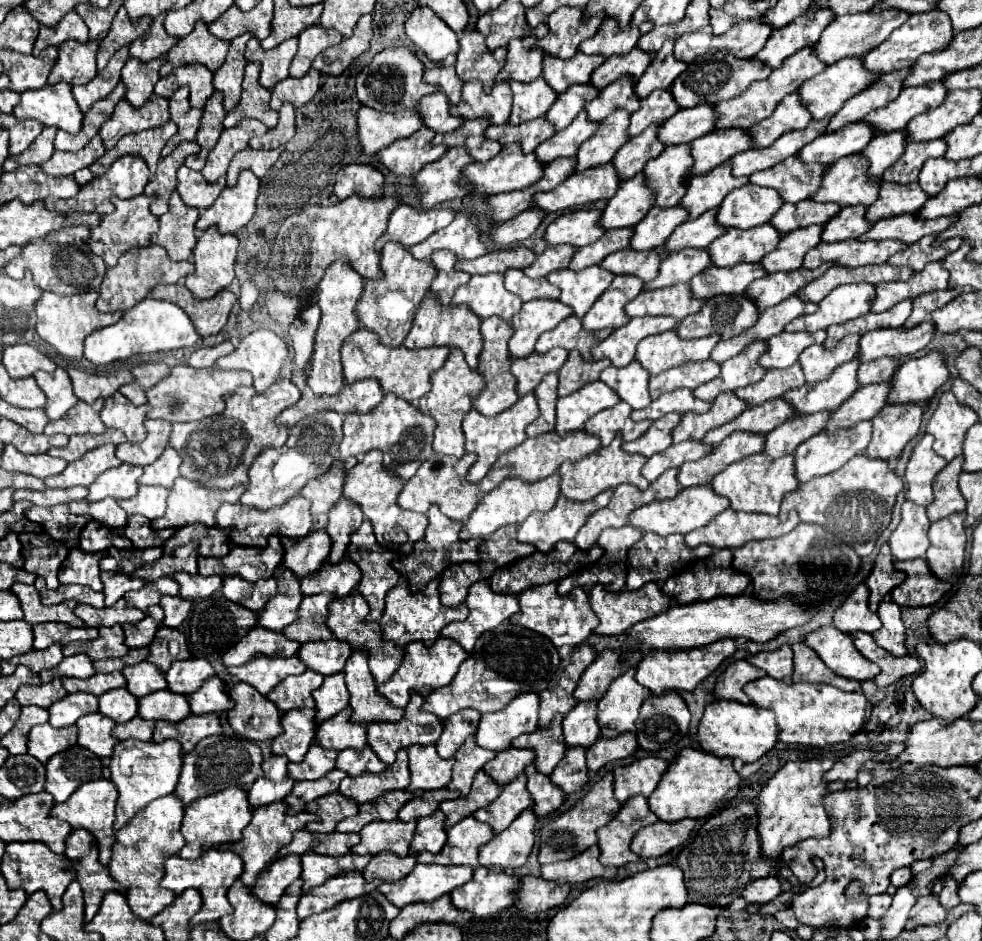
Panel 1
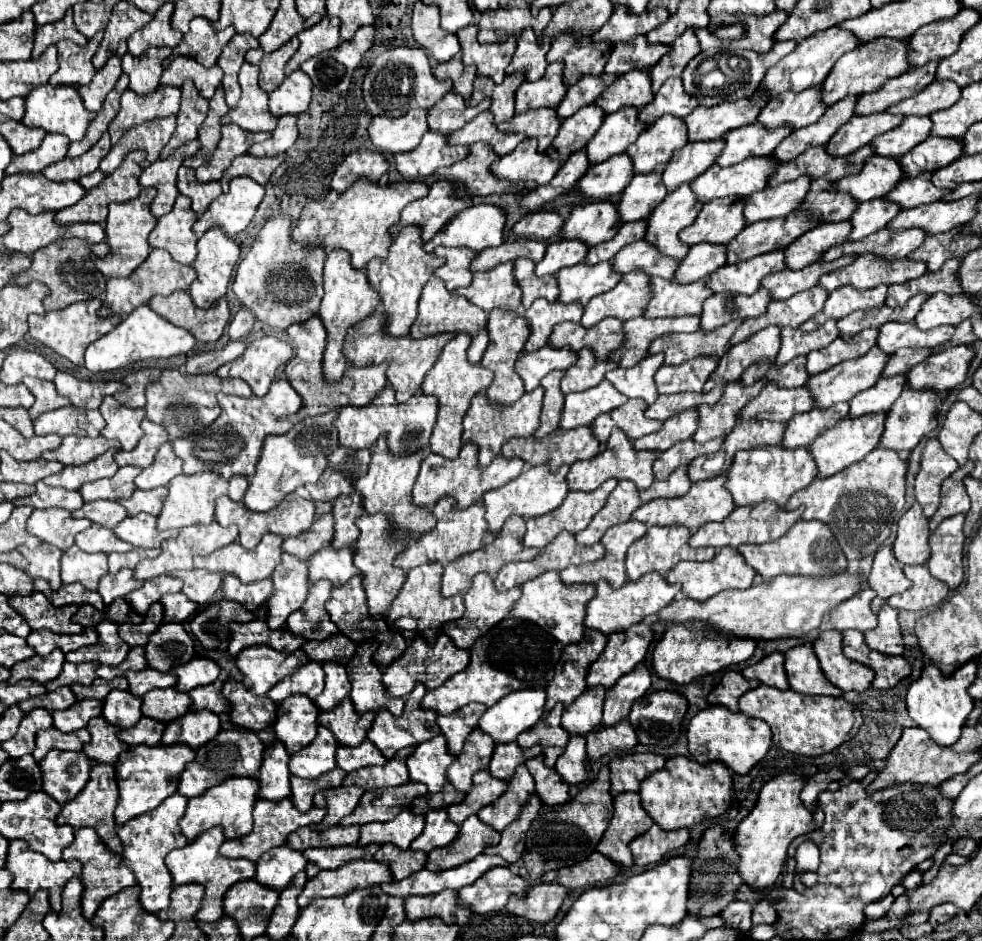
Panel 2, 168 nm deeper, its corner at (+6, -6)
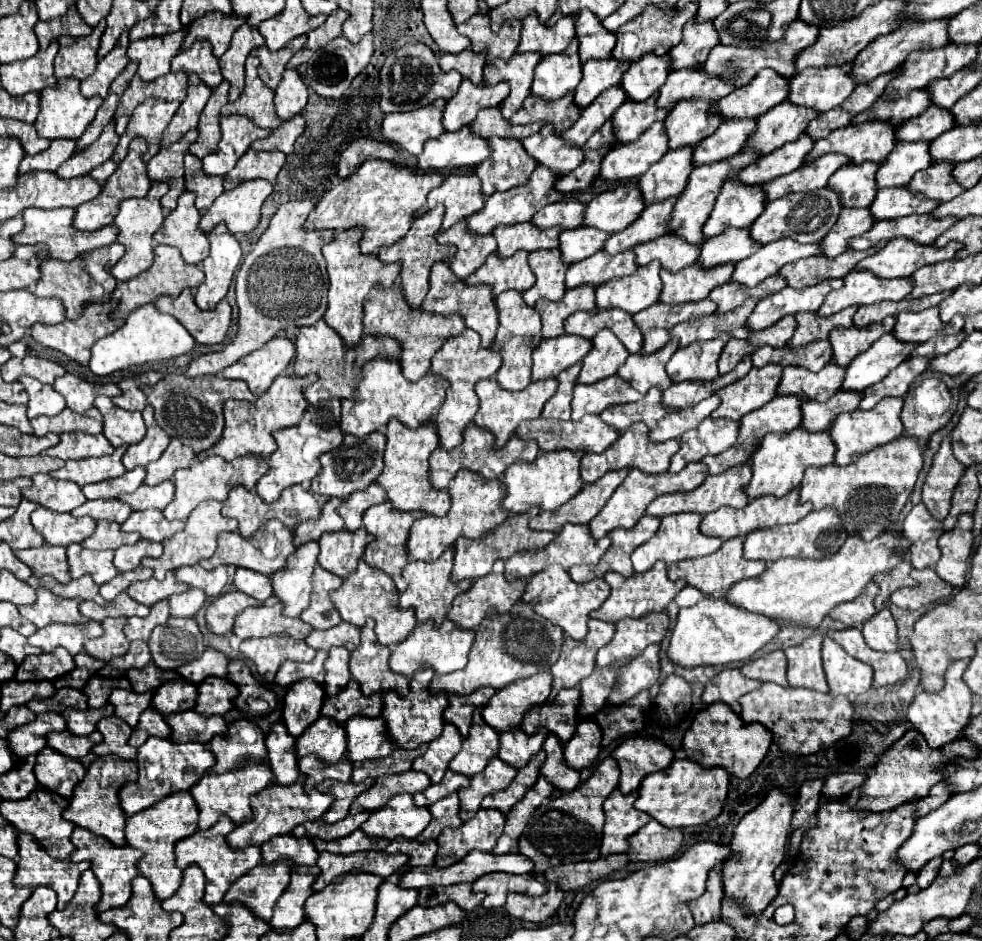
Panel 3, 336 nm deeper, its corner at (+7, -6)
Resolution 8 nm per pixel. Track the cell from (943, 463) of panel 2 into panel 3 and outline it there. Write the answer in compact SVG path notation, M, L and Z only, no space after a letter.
M945 437L923 485L923 503L935 519L943 521L945 515L949 515L953 491L963 473L965 465L955 459L951 449L951 437Z

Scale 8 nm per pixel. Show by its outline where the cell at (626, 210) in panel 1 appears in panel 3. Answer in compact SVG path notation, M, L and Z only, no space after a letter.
M693 147L669 149L639 177L639 189L643 191L645 203L651 205L679 195L689 181L689 171L693 171Z

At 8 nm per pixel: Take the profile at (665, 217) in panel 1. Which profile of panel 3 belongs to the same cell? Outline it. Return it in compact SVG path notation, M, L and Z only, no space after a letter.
M733 155L729 159L721 159L721 163L709 163L709 165L701 165L701 167L695 167L691 177L689 177L689 183L685 187L685 191L681 193L679 201L675 203L675 209L673 209L673 219L667 227L667 233L671 235L679 235L679 237L685 237L689 243L699 243L703 239L703 225L705 221L709 219L711 215L711 209L713 209L713 203L723 187L723 183L729 179L729 175L733 171L741 171L745 165L757 161L761 155Z

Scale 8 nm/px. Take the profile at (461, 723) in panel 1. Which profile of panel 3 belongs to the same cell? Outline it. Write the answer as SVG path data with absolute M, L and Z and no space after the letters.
M449 695L449 707L445 709L445 721L447 723L453 723L461 737L465 737L469 733L469 727L471 727L471 717L473 717L473 709L475 705L471 705L467 701L467 697L463 695Z

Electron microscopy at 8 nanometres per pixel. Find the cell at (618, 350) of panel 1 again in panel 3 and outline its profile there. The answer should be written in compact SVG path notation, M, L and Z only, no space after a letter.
M707 297L701 303L681 303L681 305L667 305L667 303L655 303L641 313L635 313L633 319L637 327L641 329L645 343L643 343L643 355L651 355L665 347L669 343L669 329L675 327L681 321L689 321L701 315L715 313L713 301Z

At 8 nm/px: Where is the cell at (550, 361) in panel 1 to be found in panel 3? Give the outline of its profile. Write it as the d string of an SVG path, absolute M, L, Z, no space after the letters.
M559 335L557 339L543 339L533 351L533 381L557 377L563 369L581 361L593 343L579 335Z

